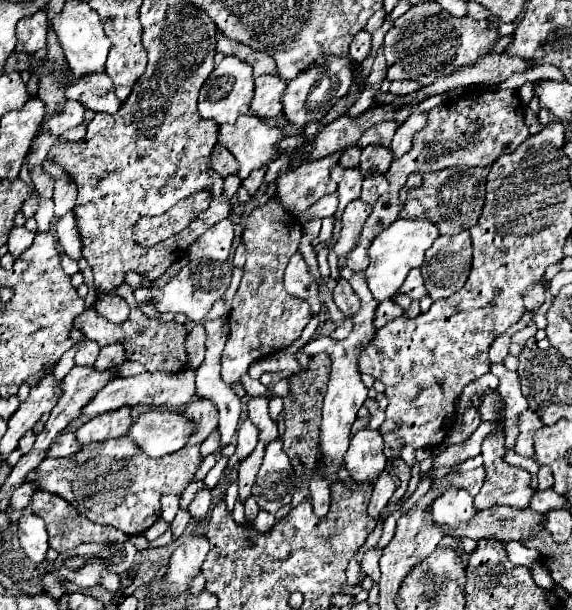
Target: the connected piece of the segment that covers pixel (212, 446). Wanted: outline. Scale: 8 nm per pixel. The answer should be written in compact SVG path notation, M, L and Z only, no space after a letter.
M211 432L211 436L201 444L201 460L205 460L205 456L209 454L217 454L221 448L221 442L219 442L219 432Z

